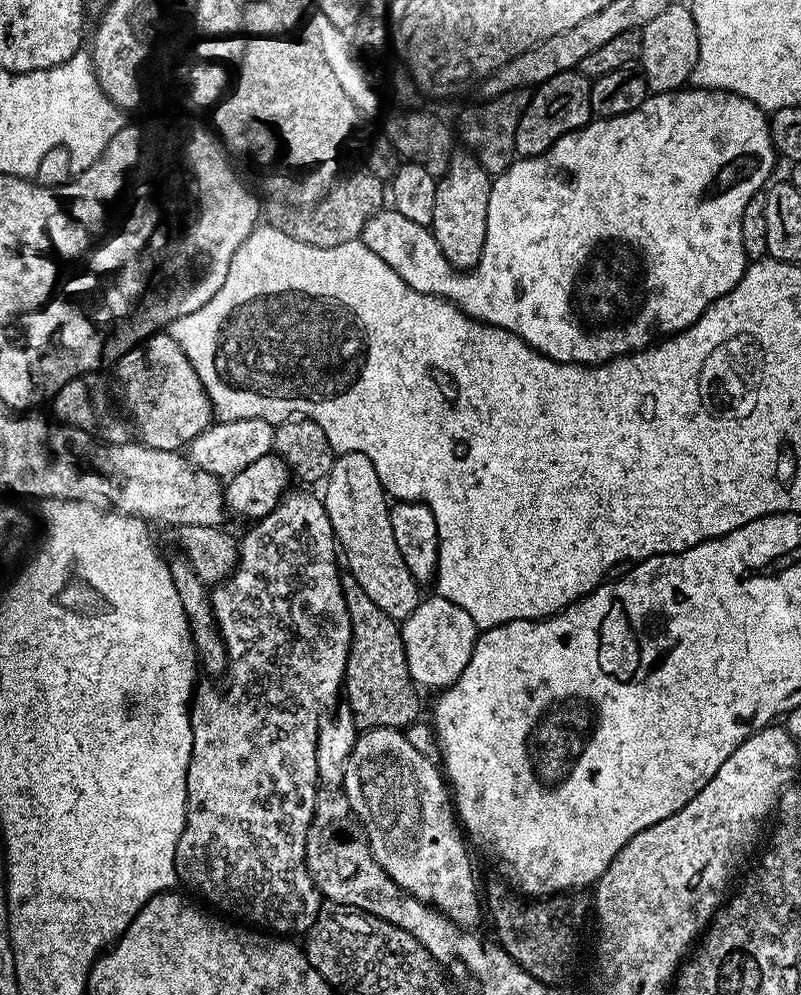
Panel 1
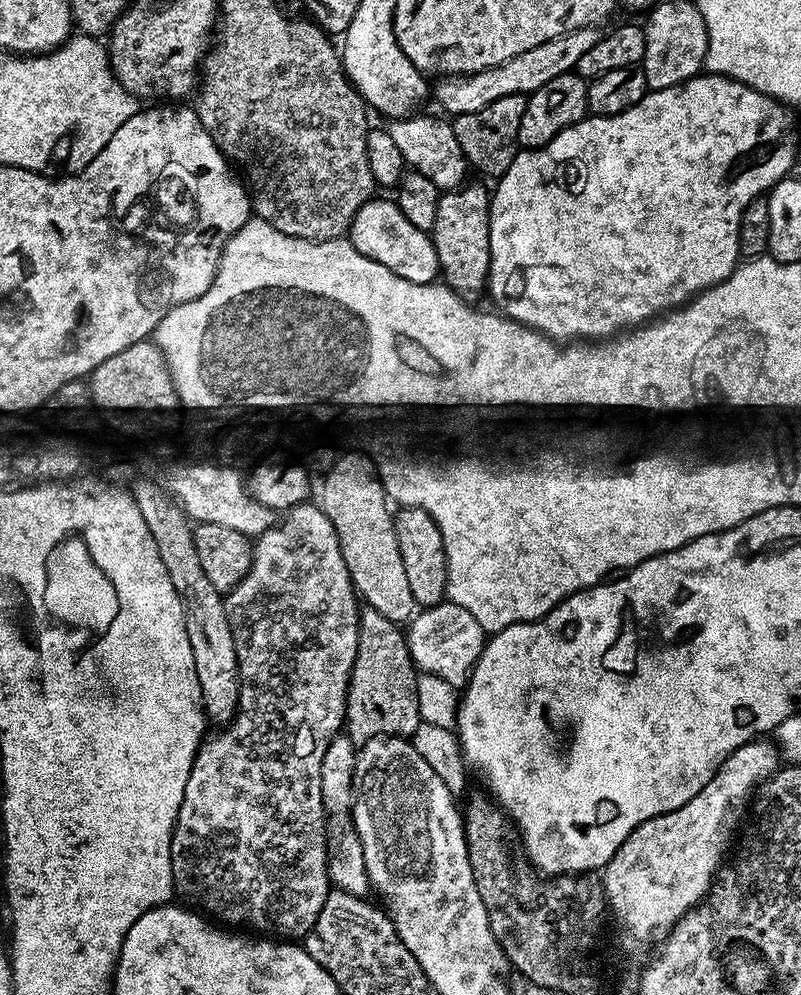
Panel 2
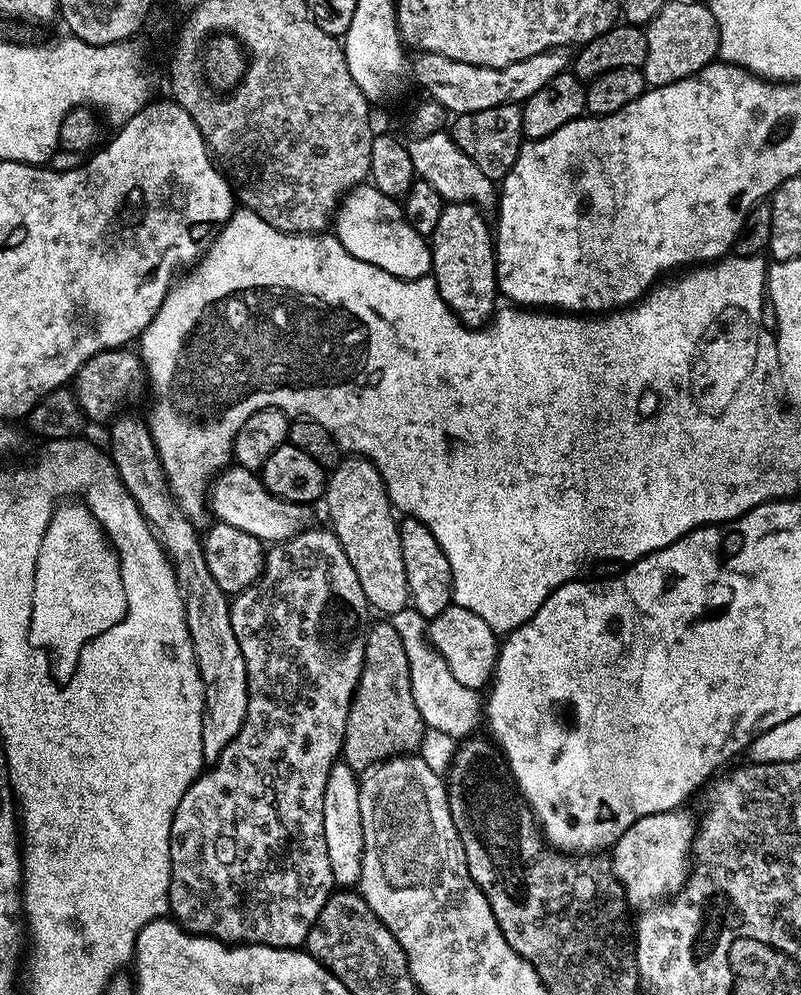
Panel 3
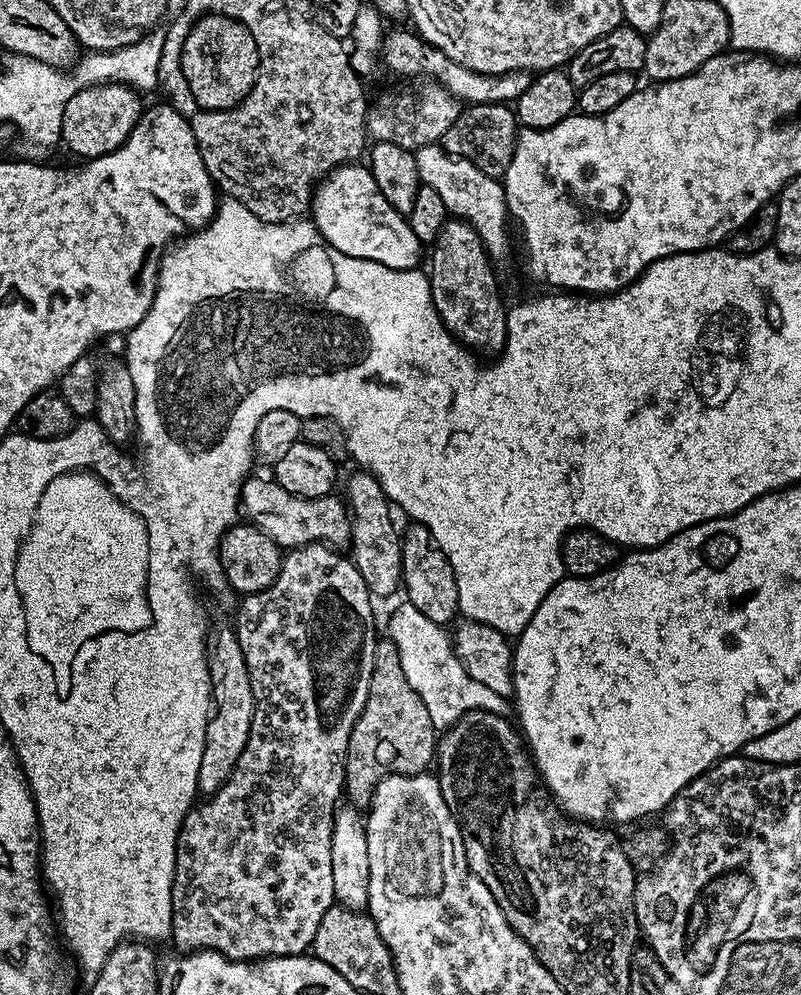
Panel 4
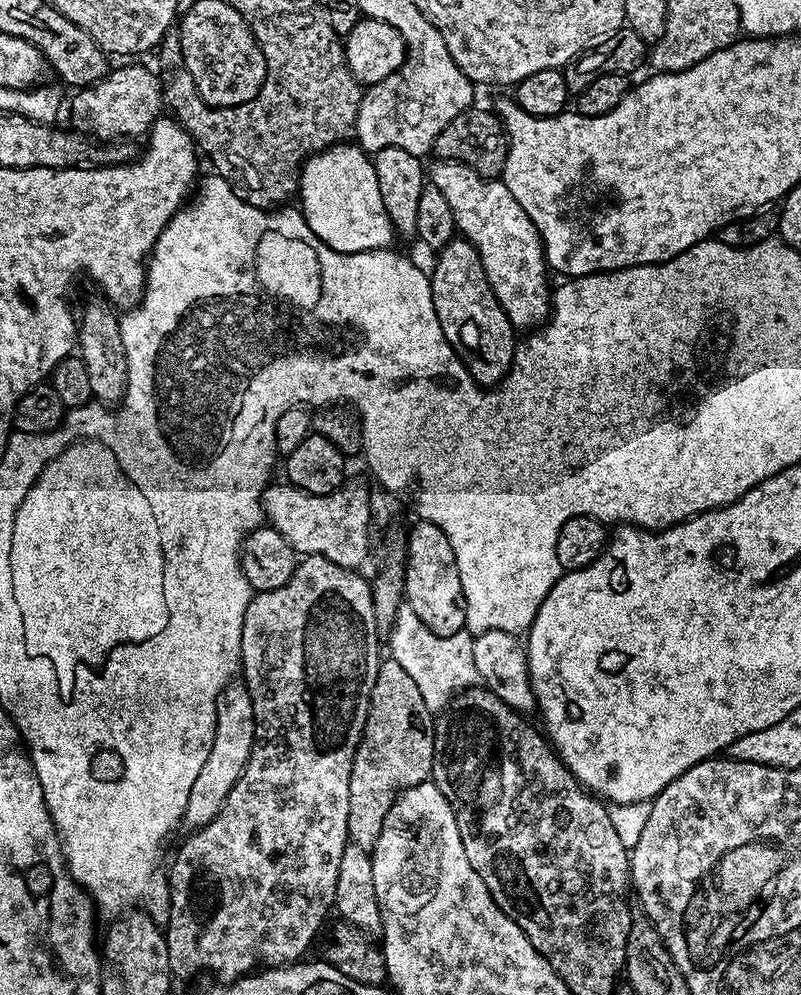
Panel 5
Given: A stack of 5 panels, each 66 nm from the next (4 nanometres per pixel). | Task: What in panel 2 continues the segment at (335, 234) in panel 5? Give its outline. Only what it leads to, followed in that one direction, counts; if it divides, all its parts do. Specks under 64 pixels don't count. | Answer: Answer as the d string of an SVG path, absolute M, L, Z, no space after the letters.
M391 199L367 200L362 206L362 210L358 210L358 214L354 214L350 239L358 250L358 254L366 254L366 258L382 262L382 266L386 266L386 270L394 270L394 274L398 274L410 282L431 284L437 279L440 263L432 245L431 235L418 230L418 226L412 225L406 219L406 214L402 214L400 207Z

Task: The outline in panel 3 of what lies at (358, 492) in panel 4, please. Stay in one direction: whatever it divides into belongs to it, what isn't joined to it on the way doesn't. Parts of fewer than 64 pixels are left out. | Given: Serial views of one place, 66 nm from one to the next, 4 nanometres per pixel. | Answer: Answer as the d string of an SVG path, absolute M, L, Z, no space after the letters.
M355 454L341 459L340 465L331 469L322 500L328 503L331 531L336 533L342 550L346 550L346 558L350 558L350 566L354 566L354 574L358 574L358 583L362 585L362 594L366 594L369 605L386 614L409 607L398 516L375 464L368 457Z

